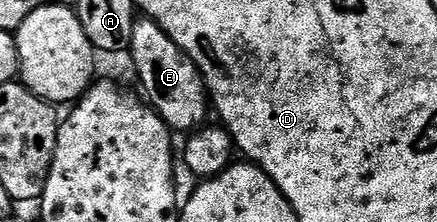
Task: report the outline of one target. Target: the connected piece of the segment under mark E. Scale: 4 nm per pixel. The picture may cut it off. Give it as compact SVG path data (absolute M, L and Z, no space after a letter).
M137 17L130 47L131 54L136 61L140 82L148 93L147 101L159 114L160 119L168 125L169 130L195 132L209 121L210 95L205 87L204 77L200 75L200 69L178 44L174 44L174 40L170 40L166 31L152 18Z

